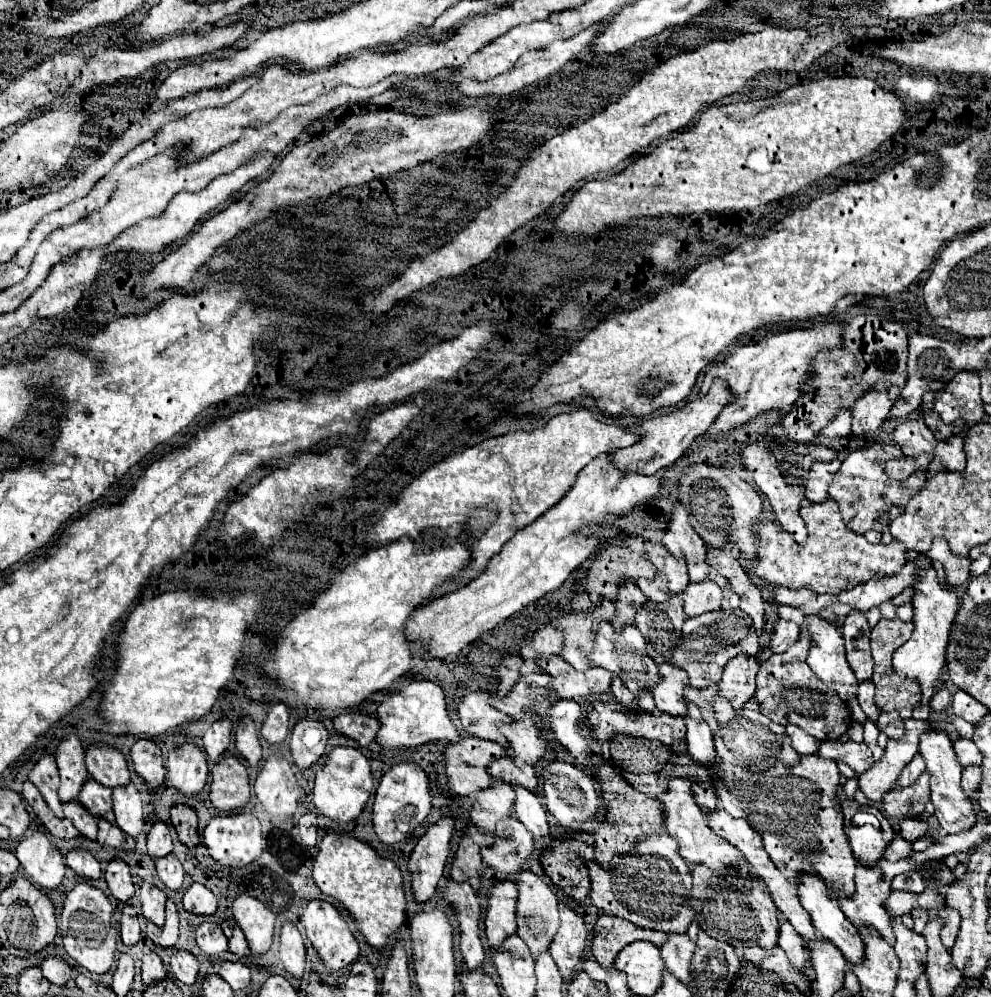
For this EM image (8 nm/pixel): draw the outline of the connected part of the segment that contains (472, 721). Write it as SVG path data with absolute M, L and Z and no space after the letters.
M490 691L466 693L460 699L460 703L454 707L458 721L466 733L480 737L480 739L494 741L502 747L508 747L508 741L498 731L498 721L510 723L512 717L508 717L508 715L500 713L496 707L492 707L488 703L488 699L490 699Z

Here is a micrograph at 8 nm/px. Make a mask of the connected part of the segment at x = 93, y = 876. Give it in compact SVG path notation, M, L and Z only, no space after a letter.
M74 849L66 855L66 863L68 867L84 877L84 879L90 879L90 881L96 881L100 879L102 875L102 869L100 869L100 863L94 859L94 855L90 851L84 851L84 849Z

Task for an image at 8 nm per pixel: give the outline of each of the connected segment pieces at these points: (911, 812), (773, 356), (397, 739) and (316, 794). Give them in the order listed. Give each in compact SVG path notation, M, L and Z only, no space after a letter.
M922 773L912 785L904 789L892 789L882 799L882 811L888 817L896 819L908 819L908 817L920 817L924 811L924 805L930 801L930 775Z
M844 321L814 325L808 329L792 329L792 331L780 331L762 337L756 343L742 345L726 357L724 361L714 361L714 365L708 367L704 377L704 389L710 385L714 377L724 377L736 395L736 401L726 405L714 425L708 429L706 435L696 439L696 445L706 445L710 439L716 439L722 433L730 433L738 425L744 425L746 421L754 419L756 415L768 411L768 409L780 409L786 405L792 405L802 393L806 393L804 385L808 385L810 377L814 375L814 365L810 363L814 355L822 349L842 349L842 327Z
M412 681L408 687L400 689L398 693L394 693L386 701L382 701L374 715L380 721L376 743L386 749L390 749L390 747L416 747L416 745L436 741L436 739L456 741L460 737L448 717L444 689L432 681Z
M336 747L328 757L326 763L316 769L316 781L312 789L312 803L328 819L334 819L338 823L350 823L358 819L362 809L366 807L370 793L372 793L372 773L368 759L352 747Z

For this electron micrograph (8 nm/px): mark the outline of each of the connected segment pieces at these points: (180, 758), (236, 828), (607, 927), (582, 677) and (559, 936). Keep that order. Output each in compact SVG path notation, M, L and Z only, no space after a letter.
M180 745L172 749L166 761L166 769L170 785L186 797L200 793L208 779L206 755L196 745Z
M250 813L220 815L220 817L214 817L204 829L204 845L208 847L208 853L214 861L218 861L224 867L240 869L260 857L260 853L264 851L264 837L260 831L260 823L254 815Z
M600 915L594 927L592 955L602 967L614 967L614 957L632 941L650 941L660 947L666 941L666 935L662 931L636 927L634 923L614 915Z
M536 657L536 663L550 675L550 683L564 699L578 697L602 697L610 691L612 673L602 667L590 667L588 671L576 671L562 657Z
M564 901L558 903L558 909L560 909L560 929L552 937L550 955L554 957L562 977L570 981L570 977L574 977L576 969L582 963L582 951L586 945L588 929L584 925L584 919Z

